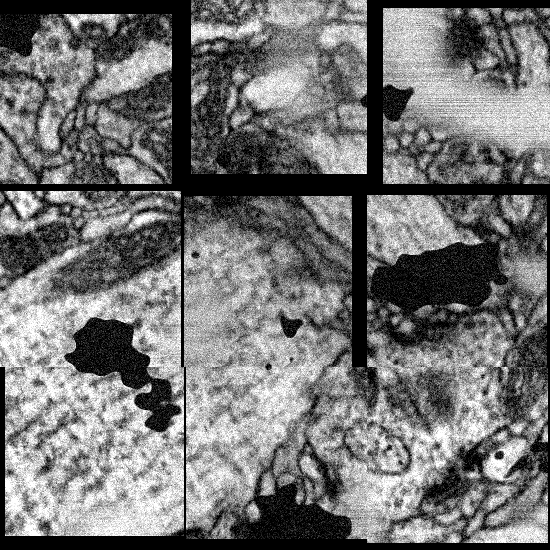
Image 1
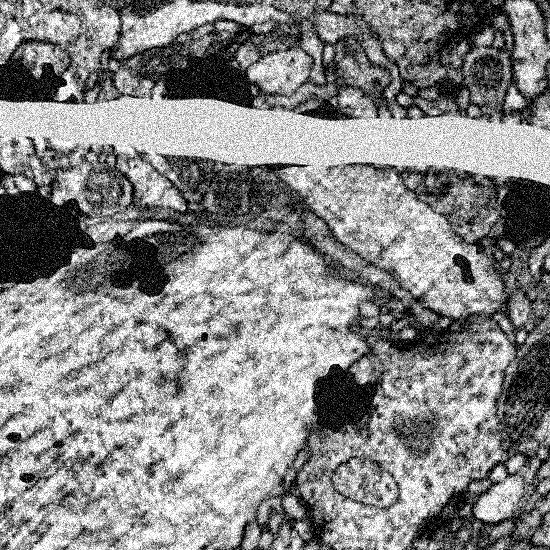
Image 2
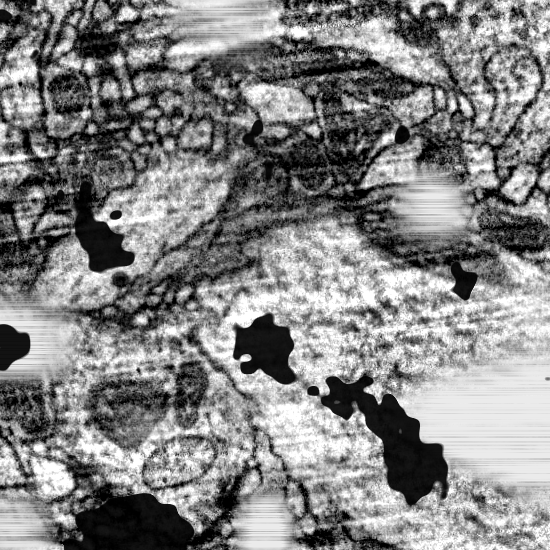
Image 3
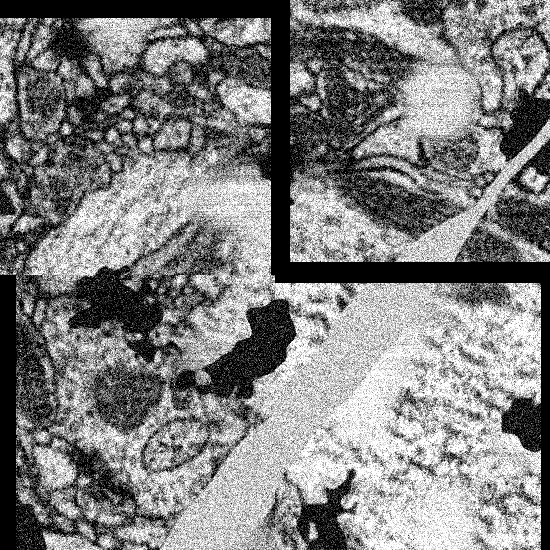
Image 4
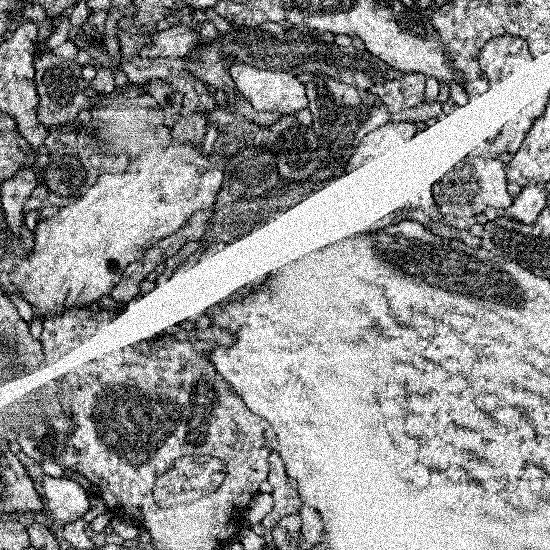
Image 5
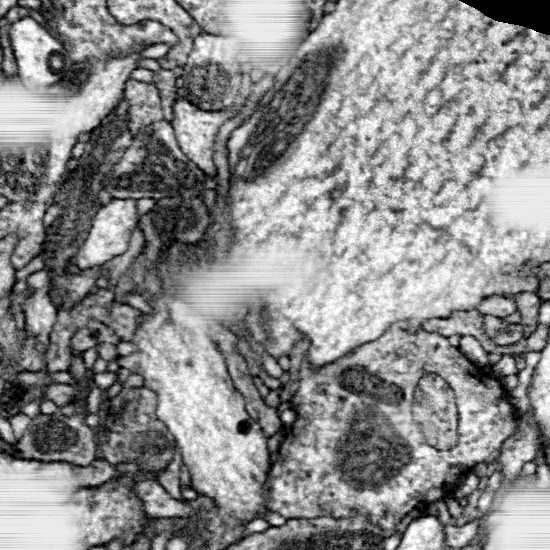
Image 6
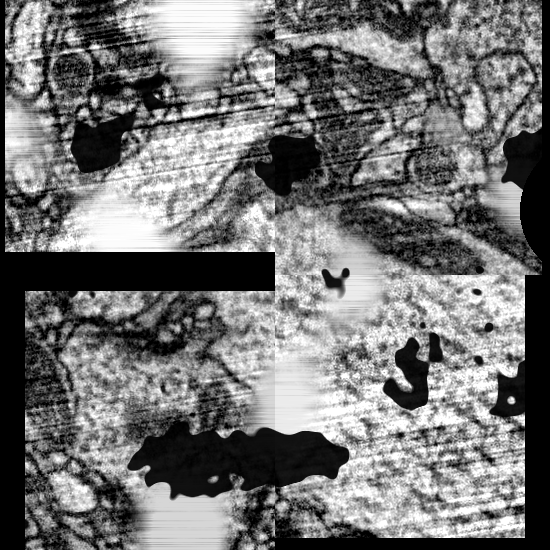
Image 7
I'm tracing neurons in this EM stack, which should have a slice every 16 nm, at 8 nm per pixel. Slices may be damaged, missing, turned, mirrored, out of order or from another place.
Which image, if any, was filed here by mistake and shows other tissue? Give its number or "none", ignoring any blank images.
none

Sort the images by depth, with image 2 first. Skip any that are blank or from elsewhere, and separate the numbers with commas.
2, 7, 1, 4, 3, 6, 5

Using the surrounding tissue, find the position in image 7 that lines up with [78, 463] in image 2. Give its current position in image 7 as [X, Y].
[444, 432]

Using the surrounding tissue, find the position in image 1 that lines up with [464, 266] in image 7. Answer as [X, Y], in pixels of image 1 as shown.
[73, 282]

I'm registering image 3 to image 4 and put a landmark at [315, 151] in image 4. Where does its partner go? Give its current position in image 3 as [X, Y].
[324, 184]

